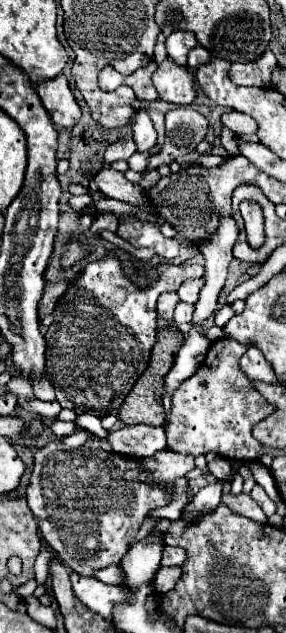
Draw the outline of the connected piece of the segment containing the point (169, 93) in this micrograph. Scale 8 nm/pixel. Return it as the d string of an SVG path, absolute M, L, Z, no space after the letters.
M165 59L157 67L153 75L153 85L159 93L159 99L175 105L191 105L197 95L195 81L189 69L177 65L173 59Z

